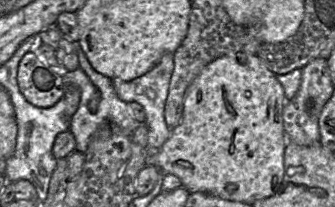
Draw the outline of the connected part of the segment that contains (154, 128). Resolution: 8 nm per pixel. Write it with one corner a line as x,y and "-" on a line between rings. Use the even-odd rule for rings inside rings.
174,53
164,54
160,61
147,73
131,81
112,79
118,97
128,103
137,102
145,111
145,123
148,126
148,147
160,149
170,137
172,129
168,127
164,117
165,102
169,92
169,84
174,70

